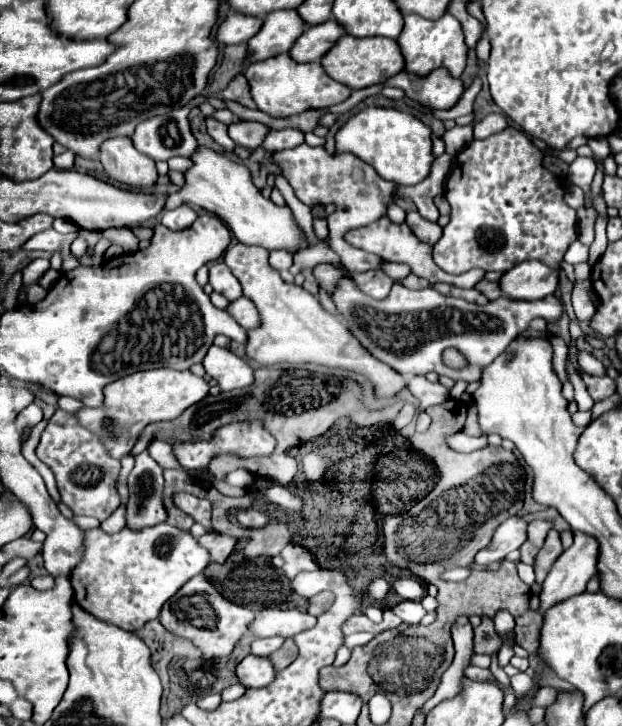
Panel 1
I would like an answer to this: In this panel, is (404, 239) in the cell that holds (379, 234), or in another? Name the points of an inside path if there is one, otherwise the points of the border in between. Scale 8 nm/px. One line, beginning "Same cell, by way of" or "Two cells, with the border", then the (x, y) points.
Same cell, by way of (391, 238)

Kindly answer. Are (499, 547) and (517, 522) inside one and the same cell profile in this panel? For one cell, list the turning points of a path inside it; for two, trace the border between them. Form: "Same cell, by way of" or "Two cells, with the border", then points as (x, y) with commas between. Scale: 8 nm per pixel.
Same cell, by way of (504, 535)

